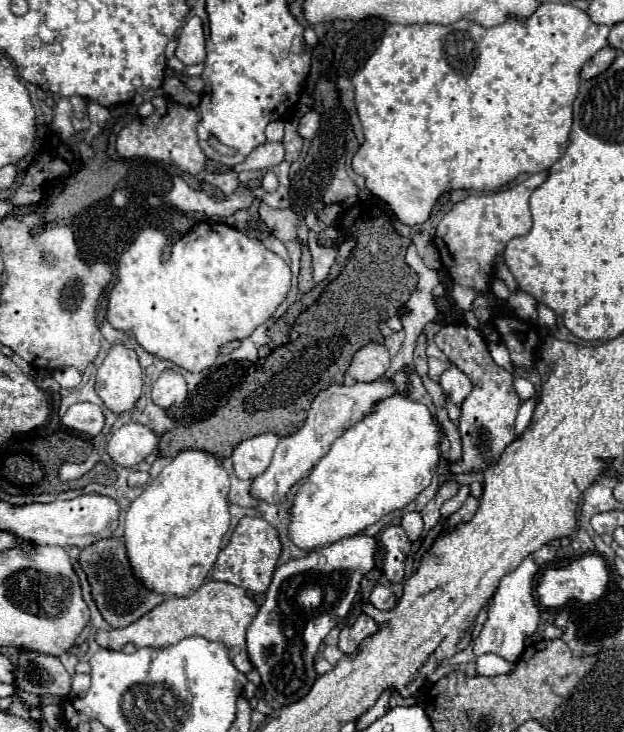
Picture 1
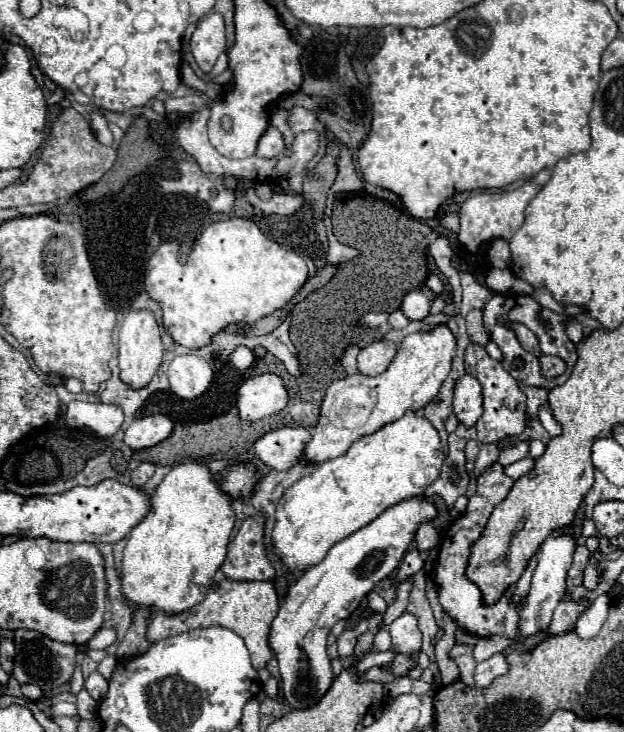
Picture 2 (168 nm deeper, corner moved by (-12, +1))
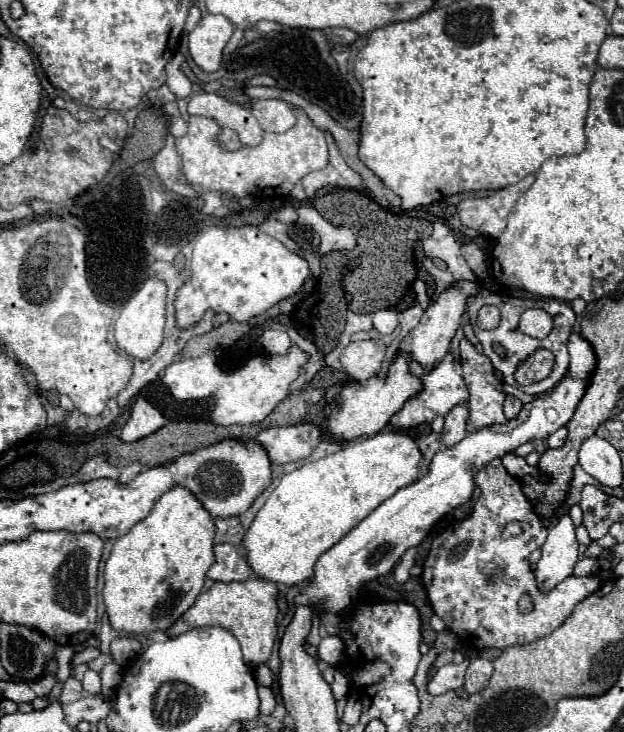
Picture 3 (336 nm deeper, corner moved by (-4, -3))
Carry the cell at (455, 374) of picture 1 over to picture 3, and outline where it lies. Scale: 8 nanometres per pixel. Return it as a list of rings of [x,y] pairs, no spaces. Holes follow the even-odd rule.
[[[460,403],[456,407],[450,409],[450,413],[446,415],[446,423],[442,429],[442,441],[452,447],[456,443],[460,443],[460,439],[464,439],[466,435],[466,421],[468,421],[468,403]]]

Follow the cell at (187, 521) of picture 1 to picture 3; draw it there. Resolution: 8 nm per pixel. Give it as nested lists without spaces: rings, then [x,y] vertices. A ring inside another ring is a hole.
[[[180,485],[168,489],[150,515],[114,541],[104,567],[104,603],[112,629],[150,633],[168,629],[200,595],[206,571],[214,563],[216,525],[196,495]]]

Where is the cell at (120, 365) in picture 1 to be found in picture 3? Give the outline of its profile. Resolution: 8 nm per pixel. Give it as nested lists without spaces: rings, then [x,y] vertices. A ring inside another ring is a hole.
[[[148,279],[126,301],[126,305],[122,307],[122,313],[116,321],[116,327],[114,327],[116,345],[120,351],[124,351],[126,355],[132,355],[134,359],[140,359],[140,361],[146,361],[156,353],[156,349],[160,347],[162,337],[164,337],[164,313],[166,313],[164,299],[166,299],[166,285],[160,283],[158,279]]]

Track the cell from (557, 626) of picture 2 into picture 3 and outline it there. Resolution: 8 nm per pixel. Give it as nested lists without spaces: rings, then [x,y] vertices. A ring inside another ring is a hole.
[[[494,459],[474,473],[474,483],[482,493],[472,507],[470,517],[458,521],[442,533],[440,547],[430,547],[428,559],[424,561],[422,583],[426,587],[427,597],[434,613],[460,637],[466,647],[506,649],[512,645],[532,643],[556,631],[572,615],[580,601],[596,593],[600,579],[596,575],[572,575],[550,593],[540,593],[536,589],[528,555],[534,549],[540,549],[540,543],[546,541],[548,531],[532,513],[532,505],[522,495],[518,479],[506,473],[500,459]],[[510,521],[520,521],[522,533],[512,539],[504,539],[502,531]],[[524,593],[528,593],[534,603],[534,609],[528,613],[518,609],[518,601]]]

